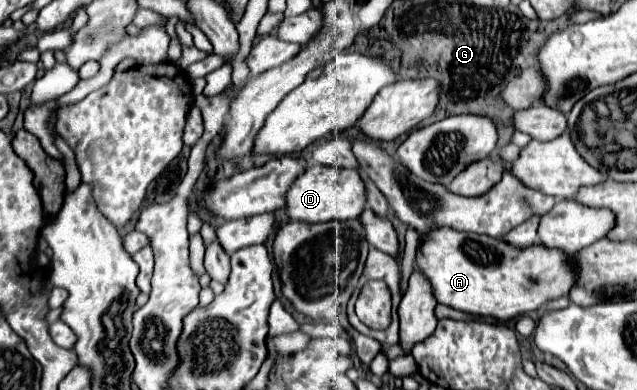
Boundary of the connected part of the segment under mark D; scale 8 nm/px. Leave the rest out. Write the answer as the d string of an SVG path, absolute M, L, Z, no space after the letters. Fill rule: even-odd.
M310 165L302 175L298 175L292 187L286 191L286 215L292 221L306 223L326 223L326 221L346 221L356 219L366 205L364 181L358 171L336 169L324 165Z

